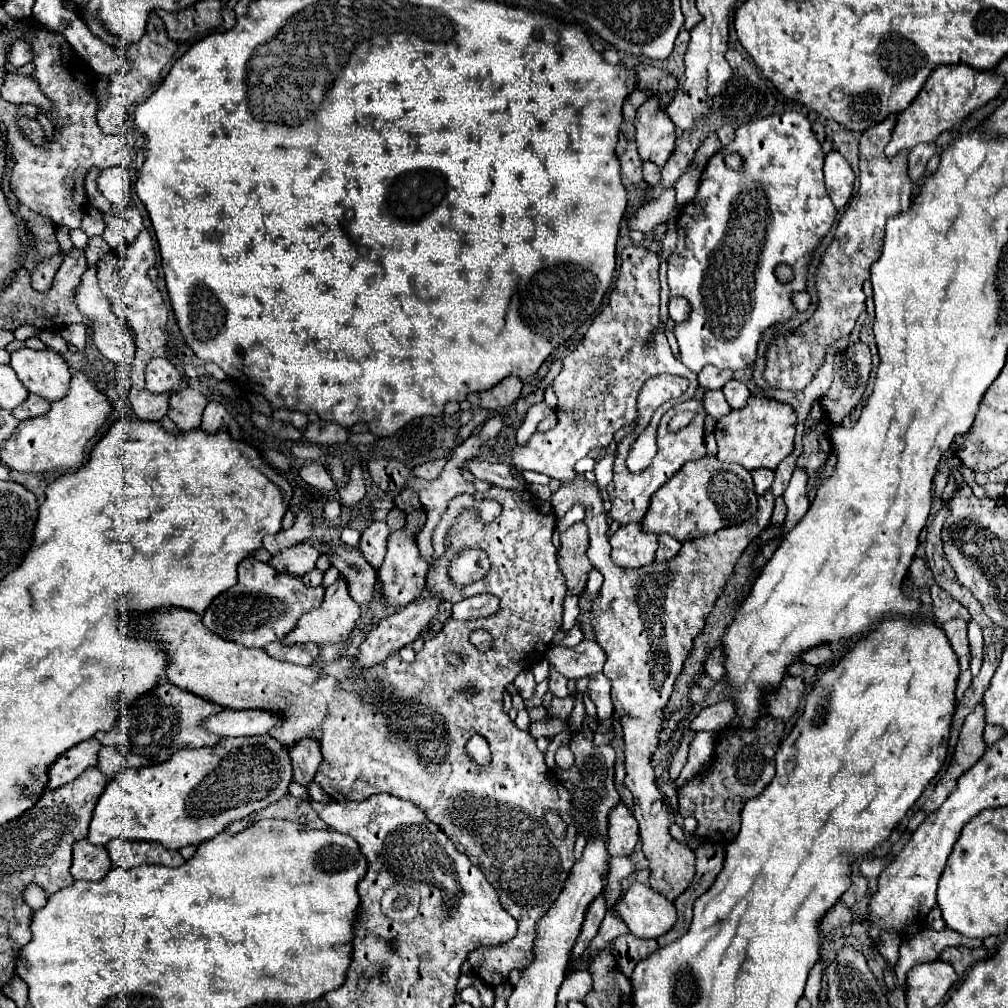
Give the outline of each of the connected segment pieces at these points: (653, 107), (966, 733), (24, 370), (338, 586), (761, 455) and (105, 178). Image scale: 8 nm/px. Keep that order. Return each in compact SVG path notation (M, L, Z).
M646 100L636 114L636 144L640 160L650 160L662 168L676 142L676 126L668 120L668 114L660 110L656 100Z
M976 704L976 708L964 720L964 726L962 726L962 732L960 732L960 738L958 738L958 744L956 744L956 754L954 754L948 770L940 776L940 780L936 782L934 792L928 796L928 800L922 806L922 810L926 814L930 814L930 812L934 812L934 810L938 810L942 806L942 802L954 790L956 780L968 768L972 768L980 760L980 756L986 752L988 744L982 738L984 726L986 726L984 706Z
M16 350L12 352L10 366L30 394L56 402L70 390L72 374L66 360L54 350Z
M336 580L332 586L328 586L324 590L324 600L318 608L306 612L300 616L300 620L296 622L296 628L286 634L280 642L284 646L292 646L292 644L306 644L306 642L314 642L314 644L338 644L342 642L356 626L356 620L360 618L360 606L348 596L346 584L344 580Z
M750 396L744 408L732 410L728 416L724 416L724 420L716 424L716 430L714 430L714 436L718 442L716 458L720 462L742 464L748 470L762 468L762 466L776 470L776 466L792 452L796 422L798 418L790 404L772 400L772 398Z
M110 166L102 170L96 184L98 184L98 192L104 198L108 198L114 206L120 206L120 208L128 206L132 184L130 184L128 170L124 166Z

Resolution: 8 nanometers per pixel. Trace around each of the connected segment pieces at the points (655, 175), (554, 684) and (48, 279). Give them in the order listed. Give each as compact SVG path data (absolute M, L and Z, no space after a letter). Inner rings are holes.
M644 162L642 176L644 176L644 182L648 182L648 186L652 186L652 188L654 188L656 184L660 184L660 170L658 170L654 164Z
M550 666L550 690L552 690L554 696L558 696L558 698L566 698L566 696L568 696L566 678L564 678L554 666Z
M56 254L52 257L46 258L41 263L39 263L35 267L35 269L32 271L31 284L34 289L36 289L40 292L45 292L46 290L48 290L48 288L50 288L50 286L52 285L52 280L58 270L58 267L60 266L60 264L62 263L62 260L63 260L62 257L57 257L57 255L61 255L61 254Z

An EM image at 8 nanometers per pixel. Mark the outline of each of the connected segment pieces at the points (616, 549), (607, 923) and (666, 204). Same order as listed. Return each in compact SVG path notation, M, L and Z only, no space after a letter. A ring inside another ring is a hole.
M624 524L612 536L612 560L620 568L640 568L654 560L658 536L642 530L642 524Z
M606 912L602 926L600 926L600 930L598 930L596 938L592 940L590 948L588 948L588 954L590 954L590 956L594 956L598 950L606 948L612 940L616 940L618 936L624 936L624 934L628 934L628 932L630 932L630 930L628 930L628 926L626 926L626 924L624 924L616 914Z
M664 190L658 198L644 204L644 208L638 208L632 218L628 218L630 230L640 232L652 232L656 224L666 222L668 216L678 216L678 204L674 198L674 190Z

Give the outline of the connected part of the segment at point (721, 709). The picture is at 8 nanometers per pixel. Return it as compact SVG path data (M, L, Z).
M722 700L722 702L716 702L712 706L702 708L700 714L690 722L690 728L694 732L700 732L700 730L716 732L716 730L722 730L734 716L736 716L734 702Z

